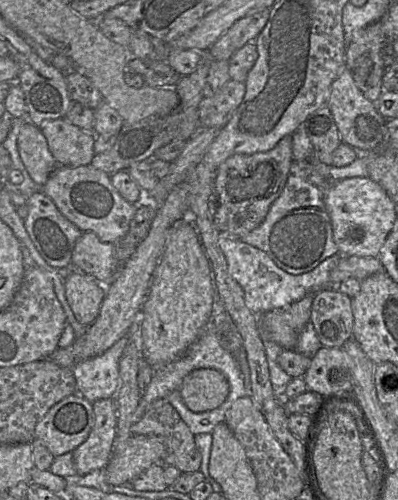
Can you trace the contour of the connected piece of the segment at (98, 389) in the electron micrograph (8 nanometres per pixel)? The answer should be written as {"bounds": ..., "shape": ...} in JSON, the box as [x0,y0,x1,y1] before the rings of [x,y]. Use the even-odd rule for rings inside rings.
{"bounds":[72,334,128,403],"shape":[[[127,334],[102,354],[72,368],[77,394],[91,403],[100,399],[115,399],[120,381],[119,361],[128,342]]]}

